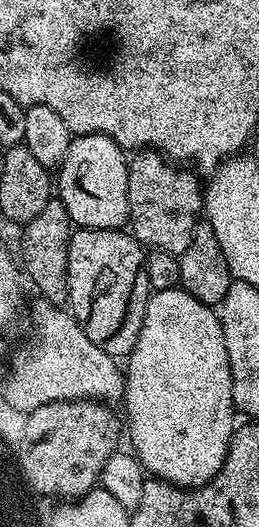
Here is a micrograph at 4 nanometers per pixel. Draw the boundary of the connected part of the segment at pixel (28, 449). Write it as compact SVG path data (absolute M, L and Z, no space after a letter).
M61 400L60 402L48 402L44 408L37 408L32 410L22 421L22 460L25 464L27 476L42 492L58 492L65 497L78 497L88 494L101 481L102 471L104 470L104 462L108 462L108 458L113 452L119 451L120 444L118 444L118 420L114 417L115 409L107 406L105 403L96 400Z

